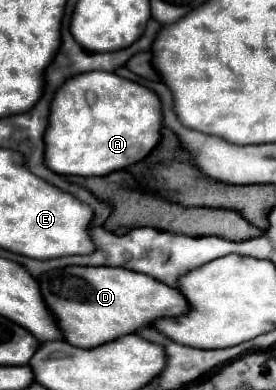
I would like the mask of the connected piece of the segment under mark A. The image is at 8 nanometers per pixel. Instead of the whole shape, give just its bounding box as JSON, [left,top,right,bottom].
[45,71,163,175]

